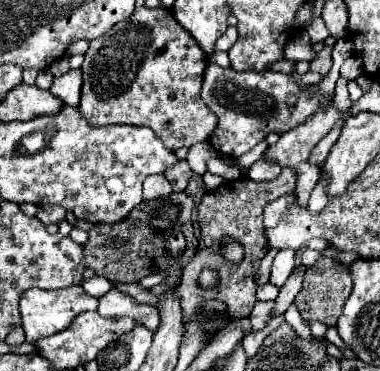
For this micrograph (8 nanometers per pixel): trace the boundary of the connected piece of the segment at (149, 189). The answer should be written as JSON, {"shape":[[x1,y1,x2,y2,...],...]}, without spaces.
{"shape":[[163,174,149,176,143,182,143,198,145,200,155,200,155,198,169,196,169,194,171,194,171,184,169,184,169,180]]}

